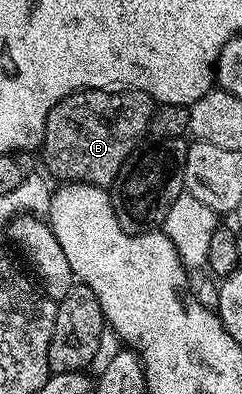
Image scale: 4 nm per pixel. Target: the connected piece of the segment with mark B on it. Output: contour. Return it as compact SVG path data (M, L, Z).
M82 89L63 97L49 111L45 141L39 148L45 167L65 183L90 183L112 188L125 160L137 150L149 130L155 101L136 89Z

